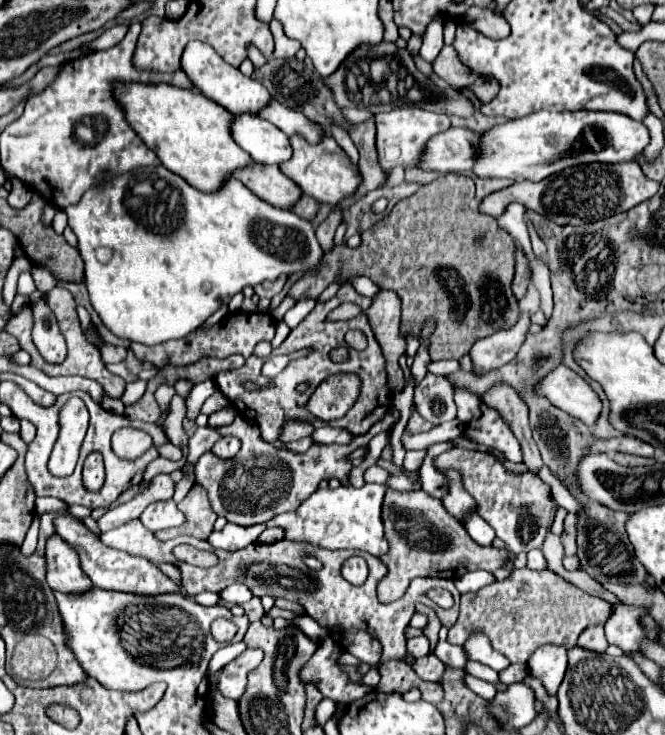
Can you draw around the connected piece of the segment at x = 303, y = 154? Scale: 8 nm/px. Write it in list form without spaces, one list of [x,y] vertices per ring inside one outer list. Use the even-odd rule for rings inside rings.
[[[325,132],[321,136],[319,144],[311,144],[307,140],[303,140],[303,136],[291,136],[289,142],[291,142],[291,148],[293,148],[293,156],[291,156],[291,160],[287,160],[287,164],[281,164],[279,168],[305,194],[313,196],[321,204],[331,204],[331,206],[337,206],[343,198],[355,194],[357,186],[361,184],[361,176],[359,176],[357,168],[351,164],[345,150],[335,142],[331,132]]]

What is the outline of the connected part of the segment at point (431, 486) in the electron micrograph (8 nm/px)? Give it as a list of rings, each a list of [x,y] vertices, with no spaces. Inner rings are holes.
[[[439,442],[439,444],[433,444],[433,446],[429,446],[427,448],[427,456],[425,456],[425,460],[423,460],[423,466],[421,466],[421,484],[423,484],[423,490],[427,492],[427,494],[431,494],[431,496],[437,496],[437,498],[443,498],[445,494],[447,494],[447,480],[435,470],[435,466],[433,466],[433,462],[435,462],[435,458],[441,454],[441,452],[445,452],[447,448],[453,448],[453,444],[449,444],[449,442]]]

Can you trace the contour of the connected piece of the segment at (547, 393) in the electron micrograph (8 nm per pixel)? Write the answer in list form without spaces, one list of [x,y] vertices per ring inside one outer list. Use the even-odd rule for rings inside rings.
[[[559,364],[553,368],[539,384],[535,384],[533,392],[537,396],[547,398],[555,408],[561,408],[563,412],[575,416],[589,428],[595,426],[597,416],[601,412],[601,400],[591,390],[591,386],[575,374],[571,368]]]

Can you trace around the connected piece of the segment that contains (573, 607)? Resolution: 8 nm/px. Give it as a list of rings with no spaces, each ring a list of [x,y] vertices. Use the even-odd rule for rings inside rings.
[[[521,568],[521,570],[513,570],[505,580],[497,580],[485,588],[481,588],[479,592],[469,592],[461,596],[461,614],[457,624],[448,631],[447,642],[463,646],[467,636],[473,630],[485,630],[485,634],[491,638],[491,644],[497,652],[501,652],[505,658],[509,658],[511,664],[515,662],[527,662],[527,658],[543,644],[559,644],[563,648],[573,648],[577,644],[579,634],[591,626],[591,624],[603,624],[607,620],[611,612],[611,604],[591,596],[579,588],[575,588],[573,584],[565,582],[561,576],[557,576],[551,570],[529,570],[529,568]]]

